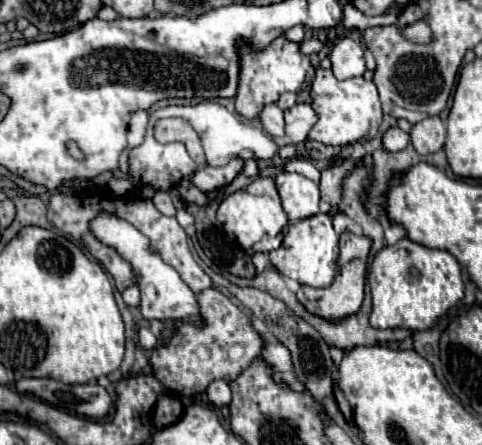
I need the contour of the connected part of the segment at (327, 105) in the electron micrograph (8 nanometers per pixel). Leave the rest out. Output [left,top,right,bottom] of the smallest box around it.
[309,68,383,146]

